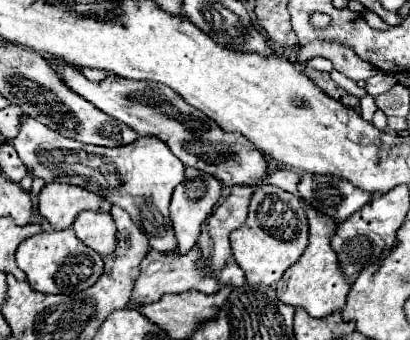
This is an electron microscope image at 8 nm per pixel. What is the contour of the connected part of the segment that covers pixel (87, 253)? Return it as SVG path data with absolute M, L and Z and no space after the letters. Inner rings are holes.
M72 229L44 231L24 239L16 251L16 263L26 273L28 283L40 293L74 293L84 291L98 281L104 271L102 257L86 247Z

